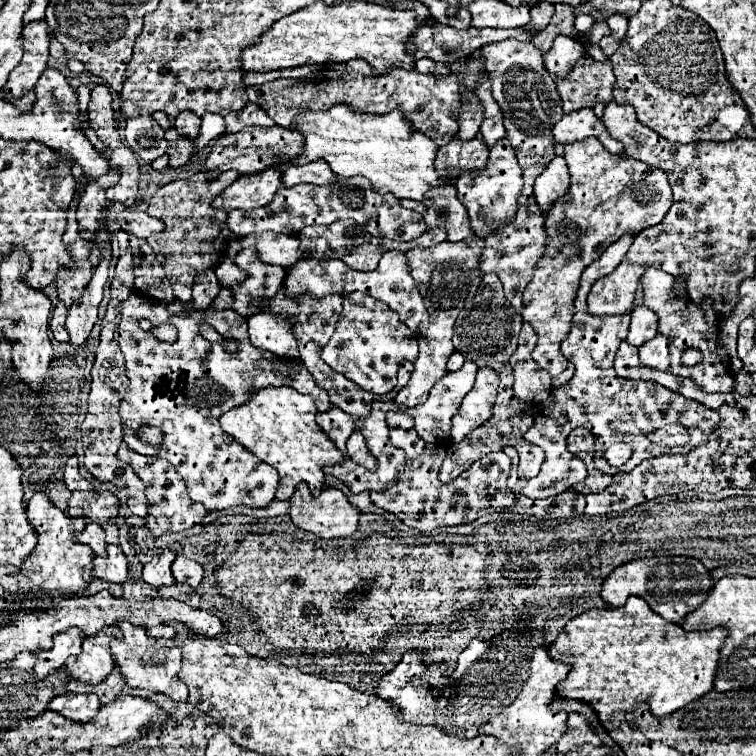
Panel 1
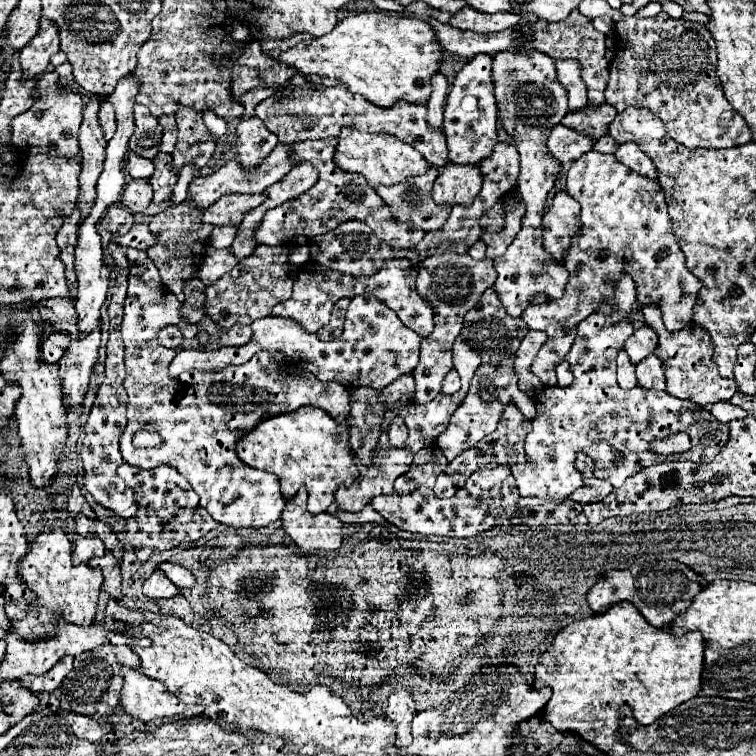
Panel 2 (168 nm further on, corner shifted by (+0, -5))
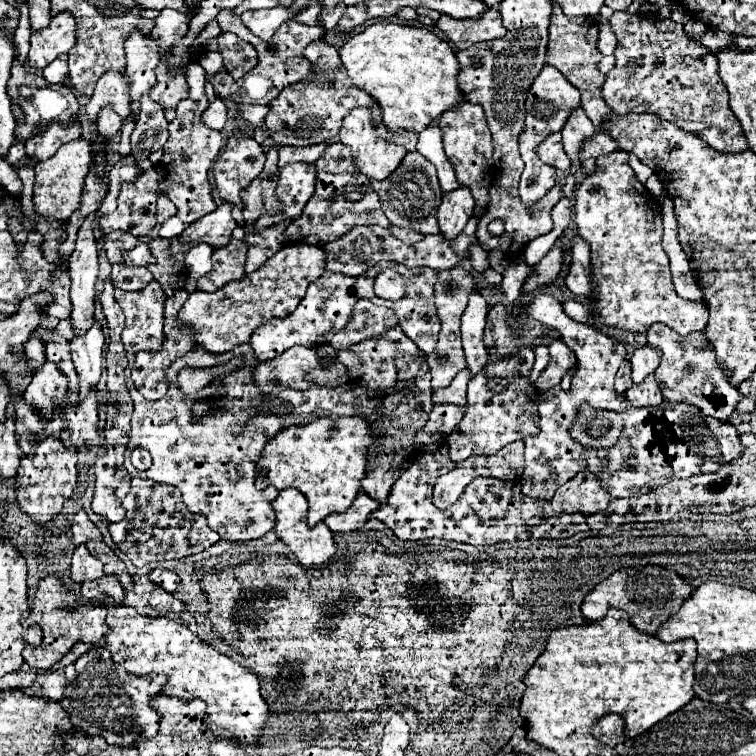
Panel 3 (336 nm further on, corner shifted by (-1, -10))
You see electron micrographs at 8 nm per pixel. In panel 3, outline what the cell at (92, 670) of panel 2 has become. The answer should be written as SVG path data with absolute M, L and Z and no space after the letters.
M98 646L76 660L76 678L64 688L62 708L70 716L74 728L88 736L104 736L108 744L130 746L140 736L152 738L158 732L158 714L150 708L150 696L162 692L164 676L136 676L112 662L112 654Z

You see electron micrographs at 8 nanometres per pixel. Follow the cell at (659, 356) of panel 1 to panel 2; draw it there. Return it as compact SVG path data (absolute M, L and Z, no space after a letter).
M649 355L647 359L643 359L637 365L637 387L663 391L665 389L665 375L663 375L663 371L665 371L663 363L655 355Z

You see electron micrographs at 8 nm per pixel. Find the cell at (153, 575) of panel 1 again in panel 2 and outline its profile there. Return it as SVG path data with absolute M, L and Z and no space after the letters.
M155 569L155 573L143 583L143 593L153 599L161 599L161 597L169 599L169 597L179 595L179 589L173 587L173 583L163 575L163 571Z

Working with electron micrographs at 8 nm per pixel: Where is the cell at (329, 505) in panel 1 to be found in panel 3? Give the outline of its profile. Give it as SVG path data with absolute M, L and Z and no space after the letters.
M294 488L282 490L276 496L276 500L274 500L274 510L276 510L274 532L296 554L296 558L298 558L298 562L302 566L320 566L320 564L328 562L334 556L336 542L334 542L334 536L332 536L330 528L326 528L324 522L318 522L314 528L310 528L306 524L306 518L304 518L304 500L302 500L302 494L298 490L294 490Z

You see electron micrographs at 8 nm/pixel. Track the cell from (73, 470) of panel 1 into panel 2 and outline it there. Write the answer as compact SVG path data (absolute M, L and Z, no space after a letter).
M75 485L75 487L73 487L73 493L71 493L71 499L69 499L69 513L71 513L71 517L75 517L75 515L85 515L85 517L95 517L93 509L91 509L91 507L87 505L85 497L81 495L81 491L79 491L79 485Z

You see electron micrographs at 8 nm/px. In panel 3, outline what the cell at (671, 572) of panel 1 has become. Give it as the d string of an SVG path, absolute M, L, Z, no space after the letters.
M644 566L636 570L634 574L628 572L614 572L584 598L582 602L582 614L586 620L602 620L606 616L608 608L620 608L626 610L630 616L630 622L634 628L646 632L646 634L656 634L656 630L680 610L680 606L690 598L692 586L680 578L674 570L664 568L664 566Z

